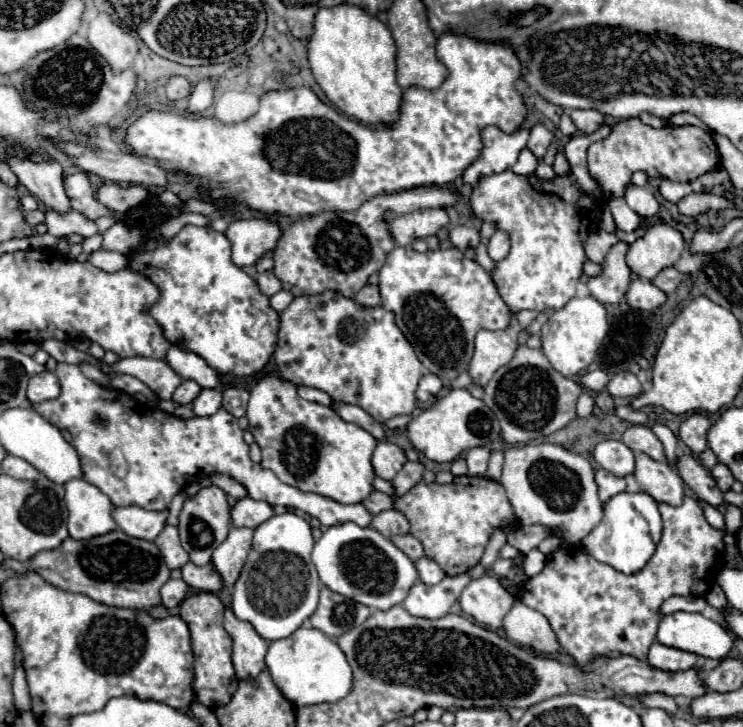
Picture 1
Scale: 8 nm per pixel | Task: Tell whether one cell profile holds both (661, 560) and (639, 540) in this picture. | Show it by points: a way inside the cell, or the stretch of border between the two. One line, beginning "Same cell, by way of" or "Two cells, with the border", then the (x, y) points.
Two cells, with the border (634, 573), (641, 571), (652, 558), (652, 555), (654, 555), (656, 545), (662, 538), (663, 525)

